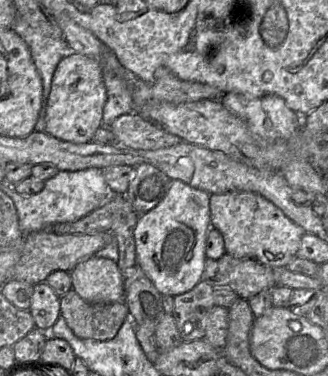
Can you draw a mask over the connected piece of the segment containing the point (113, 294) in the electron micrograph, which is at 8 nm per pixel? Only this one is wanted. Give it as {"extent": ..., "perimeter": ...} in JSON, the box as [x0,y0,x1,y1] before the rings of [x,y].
{"extent":[70,256,124,303],"perimeter":[[[92,256],[80,262],[70,276],[72,289],[89,303],[124,301],[124,277],[111,259]]]}

